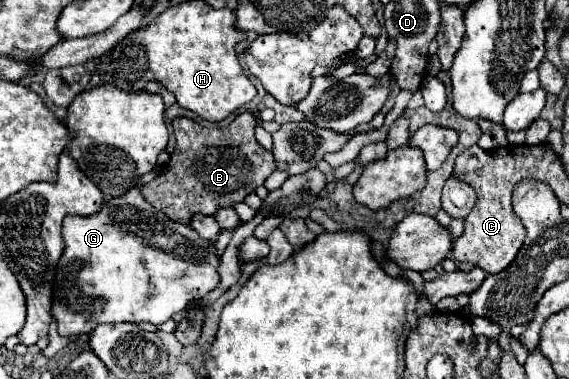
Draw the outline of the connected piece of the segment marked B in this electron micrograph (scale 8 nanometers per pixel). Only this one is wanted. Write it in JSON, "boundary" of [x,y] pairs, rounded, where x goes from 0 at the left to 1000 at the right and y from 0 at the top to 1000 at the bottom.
{"boundary":[[[441,296],[420,301],[402,332],[395,338],[357,338],[350,322],[332,311],[308,311],[304,317],[304,348],[308,348],[308,396],[301,406],[301,422],[293,443],[262,485],[248,485],[251,522],[269,538],[279,559],[297,570],[304,586],[332,591],[336,570],[343,565],[378,565],[385,549],[409,544],[417,533],[427,533],[434,512],[441,512],[452,491],[466,480],[466,470],[487,443],[480,406],[462,396],[455,375],[448,369],[448,338],[452,311]]]}

